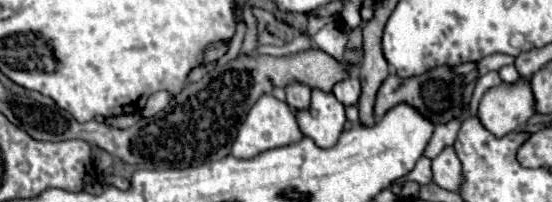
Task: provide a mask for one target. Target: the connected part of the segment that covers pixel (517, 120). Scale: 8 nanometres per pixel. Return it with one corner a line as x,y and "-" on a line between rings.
527,78
515,84
501,84
485,92
479,104
477,118
493,136
521,132
525,122
535,114
533,92

